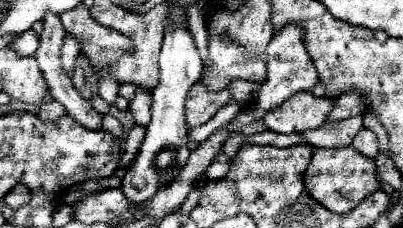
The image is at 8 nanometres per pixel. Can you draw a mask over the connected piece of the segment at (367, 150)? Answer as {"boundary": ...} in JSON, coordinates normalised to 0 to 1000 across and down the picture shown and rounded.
{"boundary":[[[898,566],[888,583],[888,601],[878,601],[878,627],[873,645],[898,671],[903,689],[918,689],[918,697],[933,697],[943,654],[938,654],[938,618],[933,618],[933,583],[918,575],[918,566]]]}

